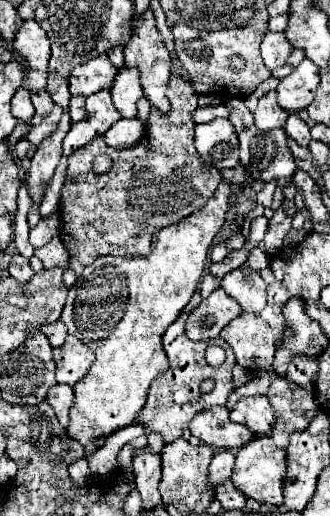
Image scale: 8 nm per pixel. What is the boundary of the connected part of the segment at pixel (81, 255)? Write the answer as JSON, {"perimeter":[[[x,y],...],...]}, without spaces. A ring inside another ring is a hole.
{"perimeter":[[[174,72],[168,84],[168,98],[170,98],[170,112],[166,116],[160,116],[156,108],[150,110],[150,122],[146,136],[134,146],[134,148],[110,148],[104,144],[100,136],[96,136],[92,142],[80,146],[68,156],[68,170],[66,170],[66,182],[62,188],[60,198],[60,216],[62,216],[62,228],[60,228],[60,240],[66,246],[70,254],[70,270],[76,276],[82,276],[82,270],[92,264],[96,258],[102,256],[120,256],[120,258],[134,258],[134,256],[148,256],[150,254],[150,242],[152,236],[162,230],[166,224],[176,224],[196,210],[200,210],[210,196],[214,196],[218,184],[222,182],[222,174],[218,168],[204,164],[204,160],[198,156],[194,148],[194,128],[196,122],[192,120],[194,110],[198,108],[196,100],[198,94],[194,92],[188,78],[180,72]],[[98,154],[108,154],[112,158],[112,168],[108,174],[94,174],[92,162]]]}

